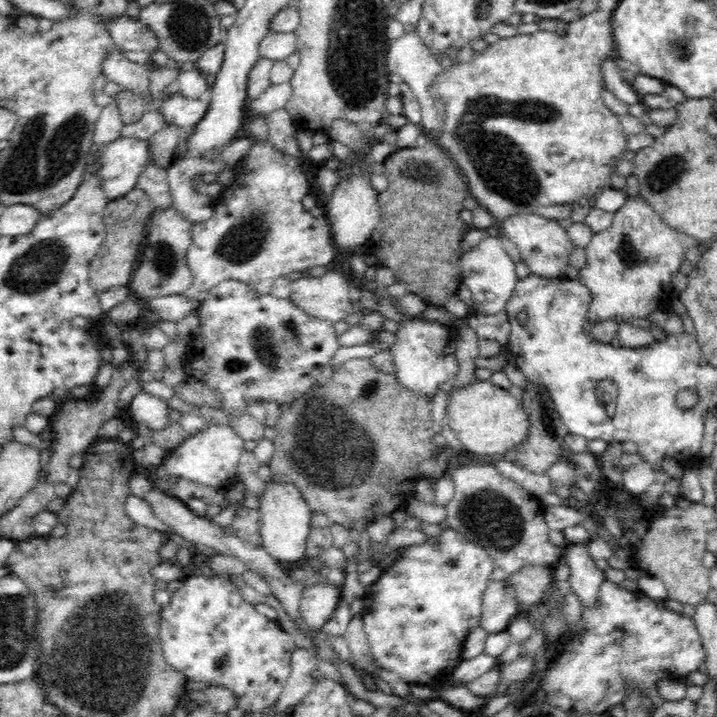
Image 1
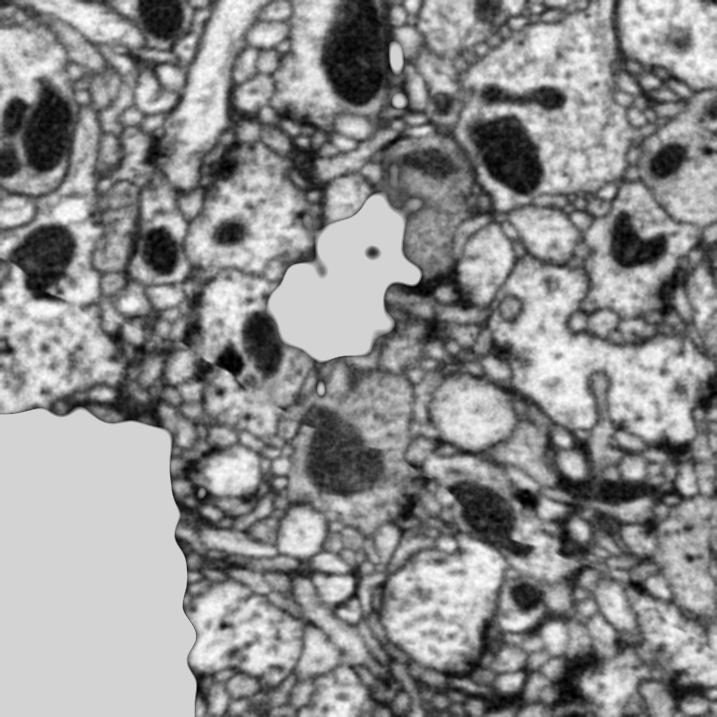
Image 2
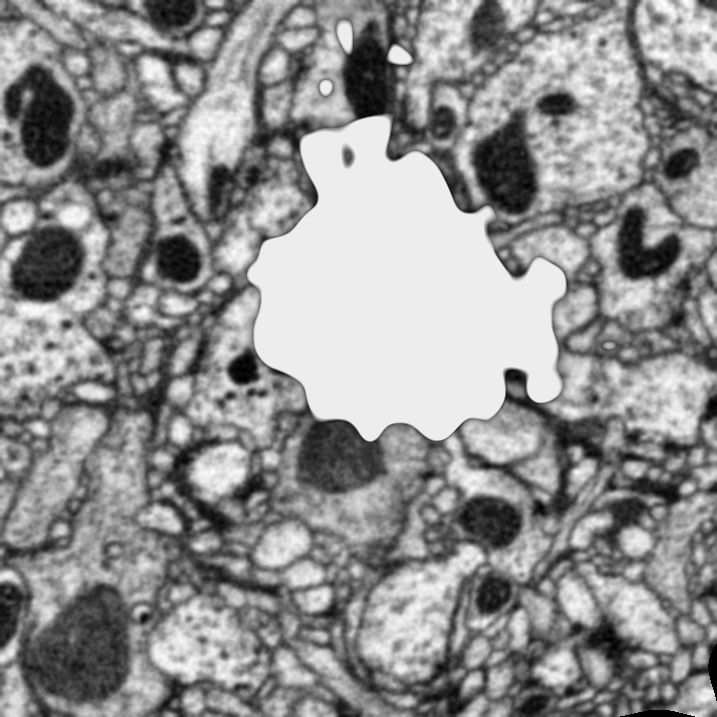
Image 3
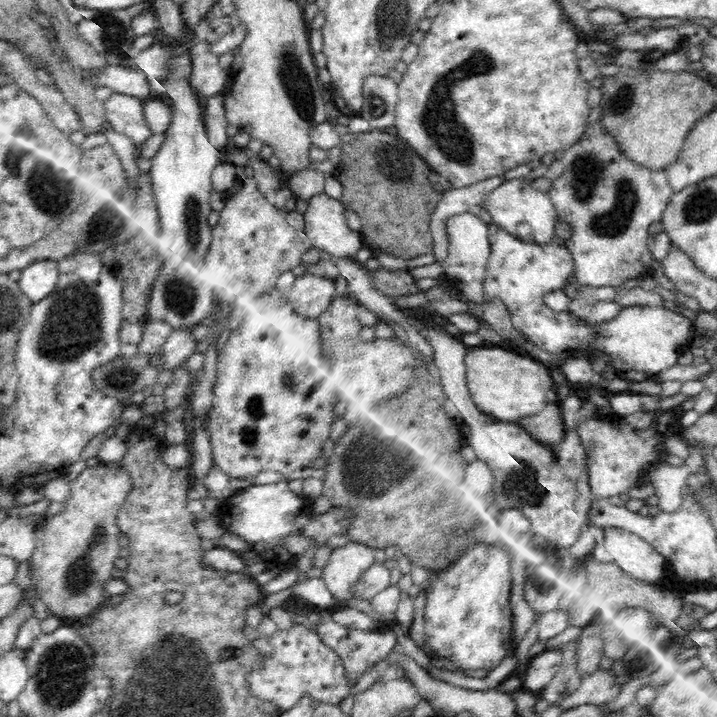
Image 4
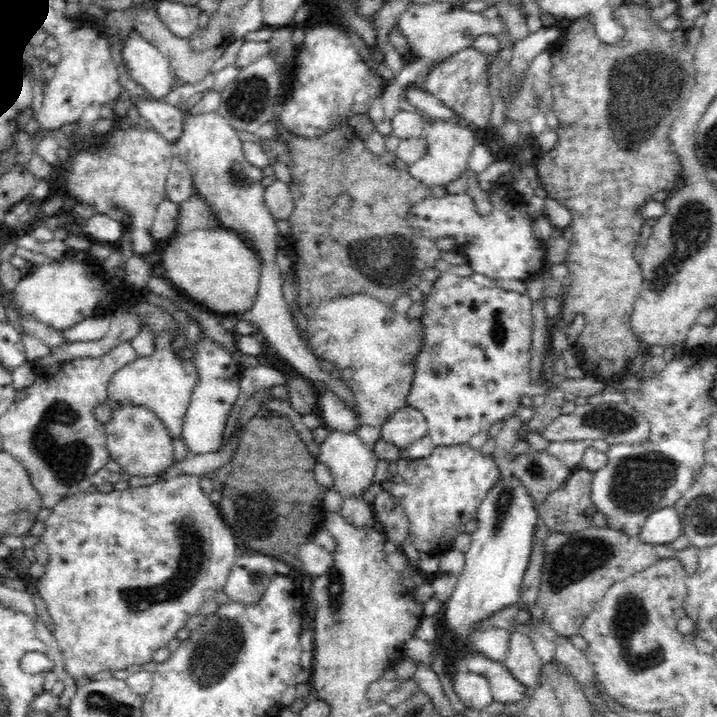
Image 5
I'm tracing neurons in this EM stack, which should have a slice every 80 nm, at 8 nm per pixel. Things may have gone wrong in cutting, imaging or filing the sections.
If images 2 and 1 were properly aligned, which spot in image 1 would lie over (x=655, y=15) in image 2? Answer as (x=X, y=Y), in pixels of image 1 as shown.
(x=657, y=25)

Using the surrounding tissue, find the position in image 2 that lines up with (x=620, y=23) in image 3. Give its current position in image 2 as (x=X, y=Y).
(x=609, y=18)

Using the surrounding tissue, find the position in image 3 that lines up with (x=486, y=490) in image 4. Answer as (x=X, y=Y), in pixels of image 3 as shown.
(x=455, y=518)

